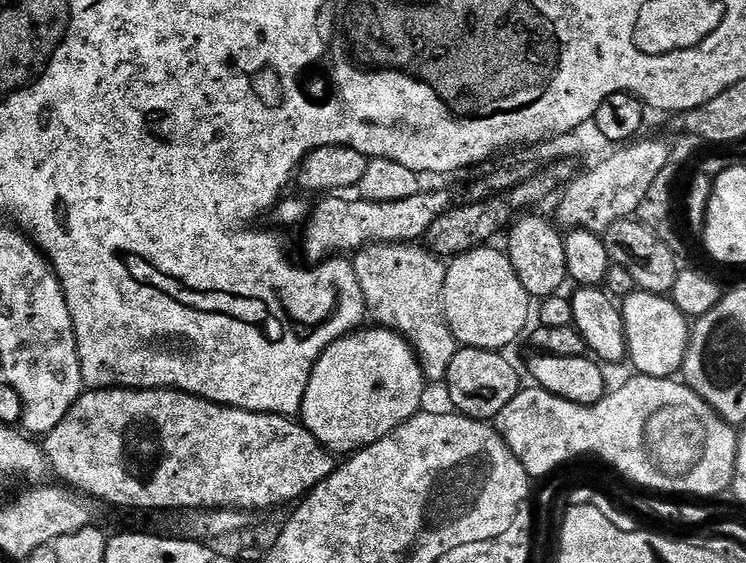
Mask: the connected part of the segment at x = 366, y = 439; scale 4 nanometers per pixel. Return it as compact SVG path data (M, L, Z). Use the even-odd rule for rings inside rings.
M371 327L341 336L320 355L302 398L299 422L333 454L368 448L421 411L426 381L416 351L400 333Z

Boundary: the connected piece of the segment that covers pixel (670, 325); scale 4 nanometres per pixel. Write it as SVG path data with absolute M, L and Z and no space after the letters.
M632 290L632 293L622 301L625 337L628 340L627 359L632 359L635 371L650 378L672 378L684 367L684 359L688 353L690 339L690 320L680 312L675 302L667 295L656 295L641 290Z

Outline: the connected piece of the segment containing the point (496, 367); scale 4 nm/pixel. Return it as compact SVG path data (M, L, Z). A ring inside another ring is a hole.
M457 347L446 377L455 411L471 420L495 421L502 409L514 400L522 389L516 368L507 360L503 351Z

